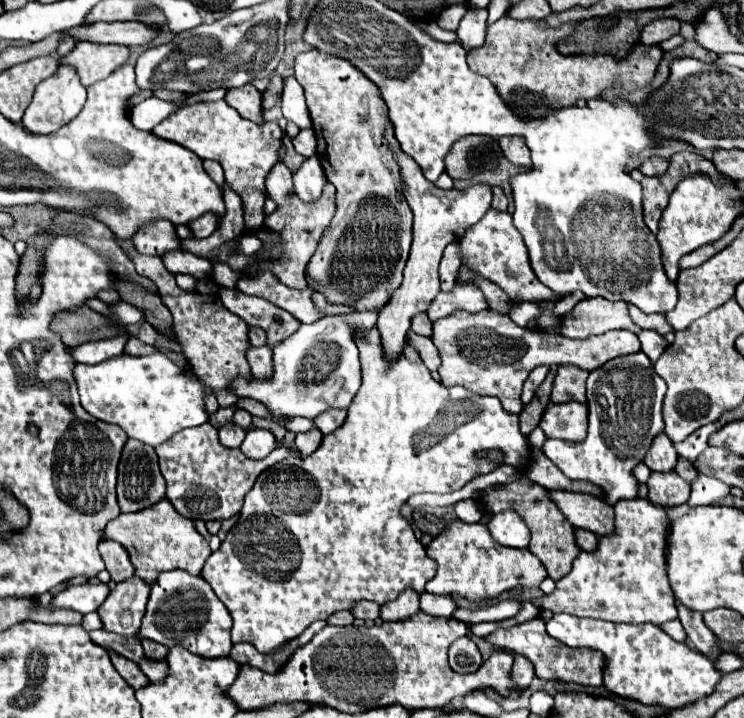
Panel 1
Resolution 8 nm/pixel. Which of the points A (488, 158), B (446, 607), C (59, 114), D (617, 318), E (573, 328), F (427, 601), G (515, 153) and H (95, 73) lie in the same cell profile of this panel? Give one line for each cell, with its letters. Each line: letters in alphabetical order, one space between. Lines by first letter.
A
B F
C
D E
G
H

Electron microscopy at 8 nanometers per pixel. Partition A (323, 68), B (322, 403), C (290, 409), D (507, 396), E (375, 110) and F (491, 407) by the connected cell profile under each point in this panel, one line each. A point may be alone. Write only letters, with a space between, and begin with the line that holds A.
A E
B C
D
F

